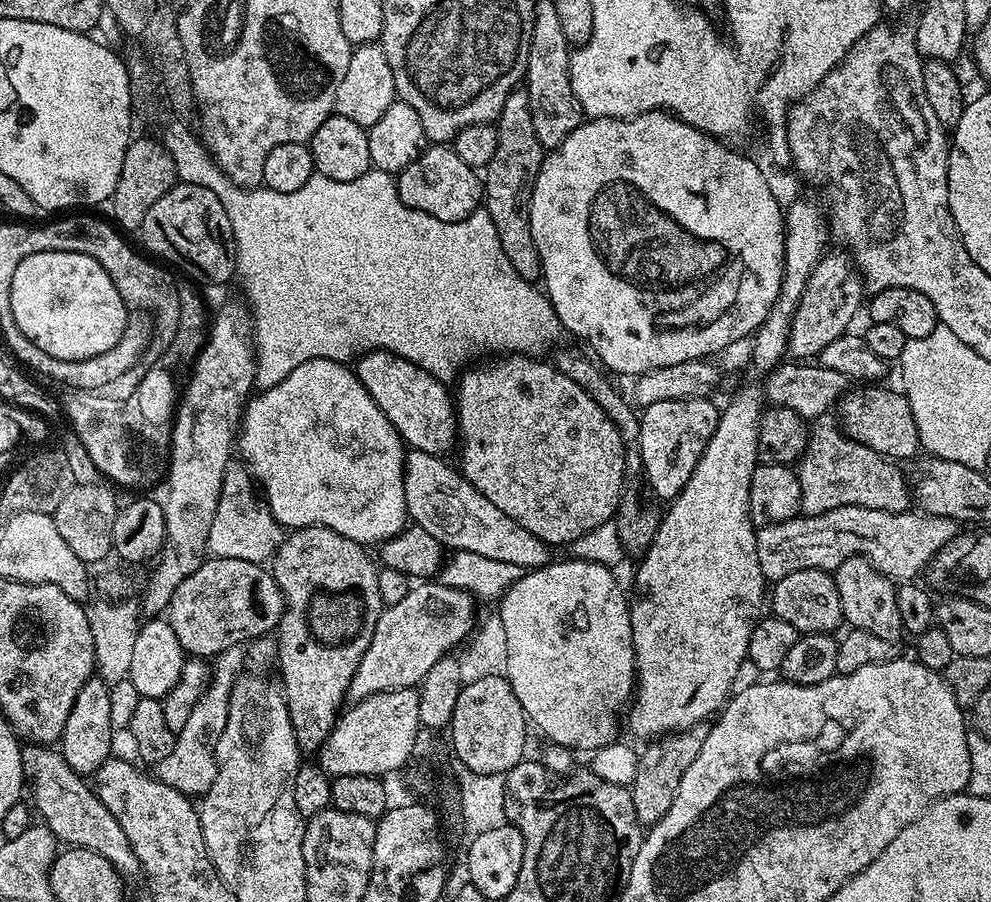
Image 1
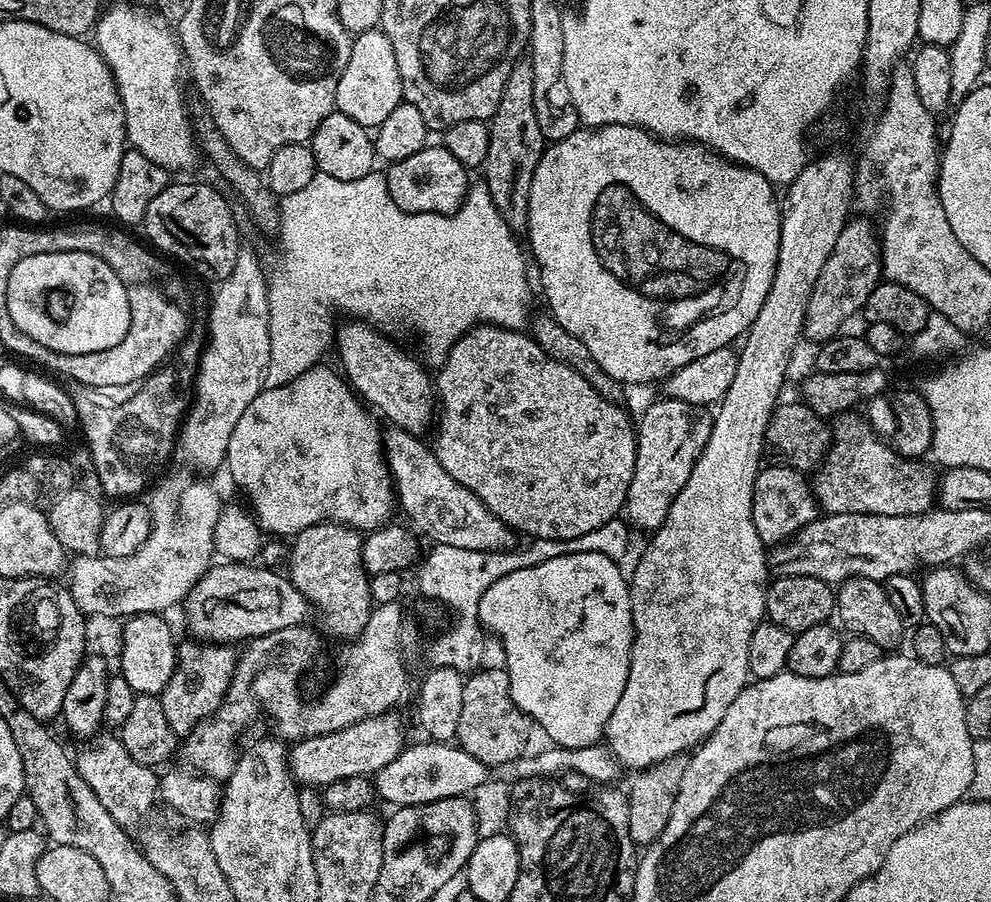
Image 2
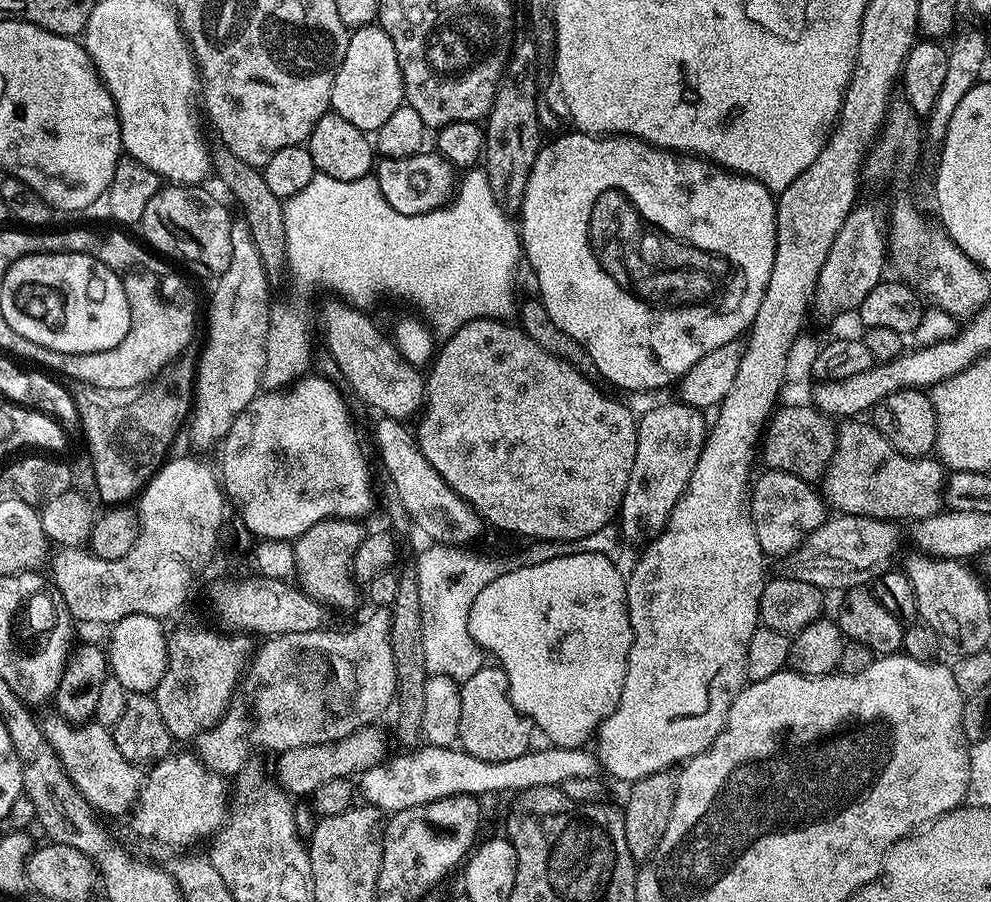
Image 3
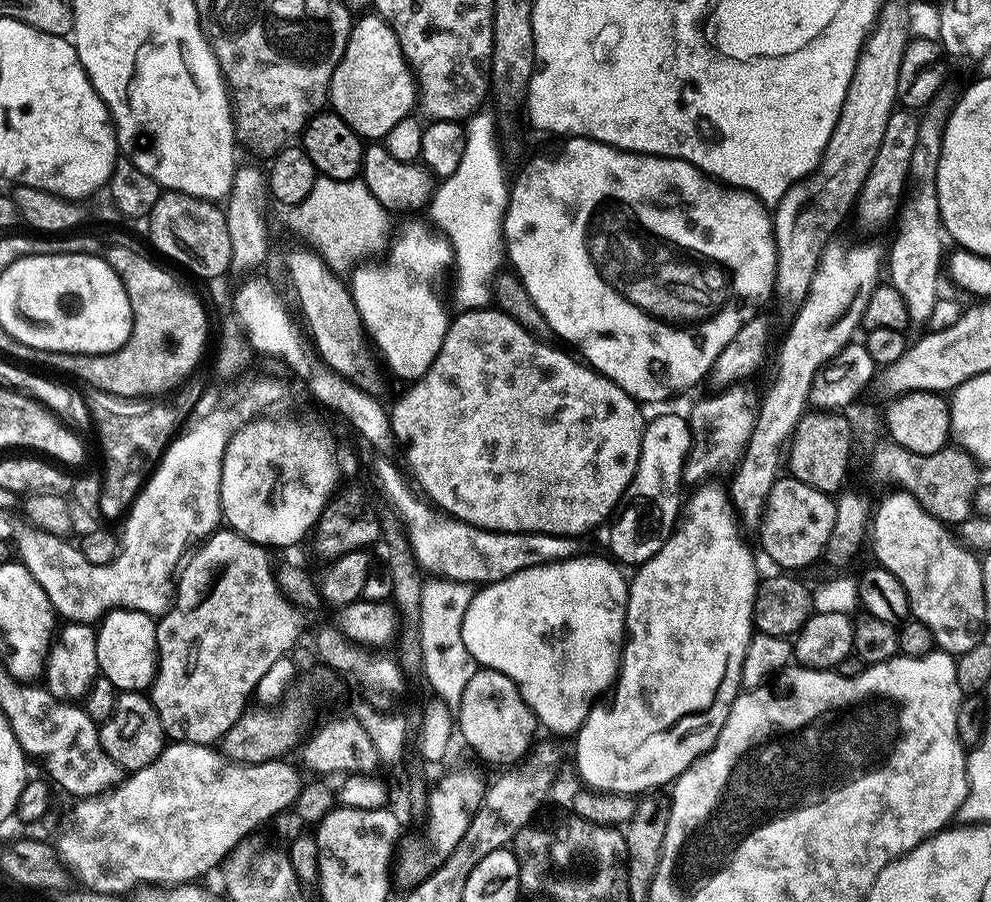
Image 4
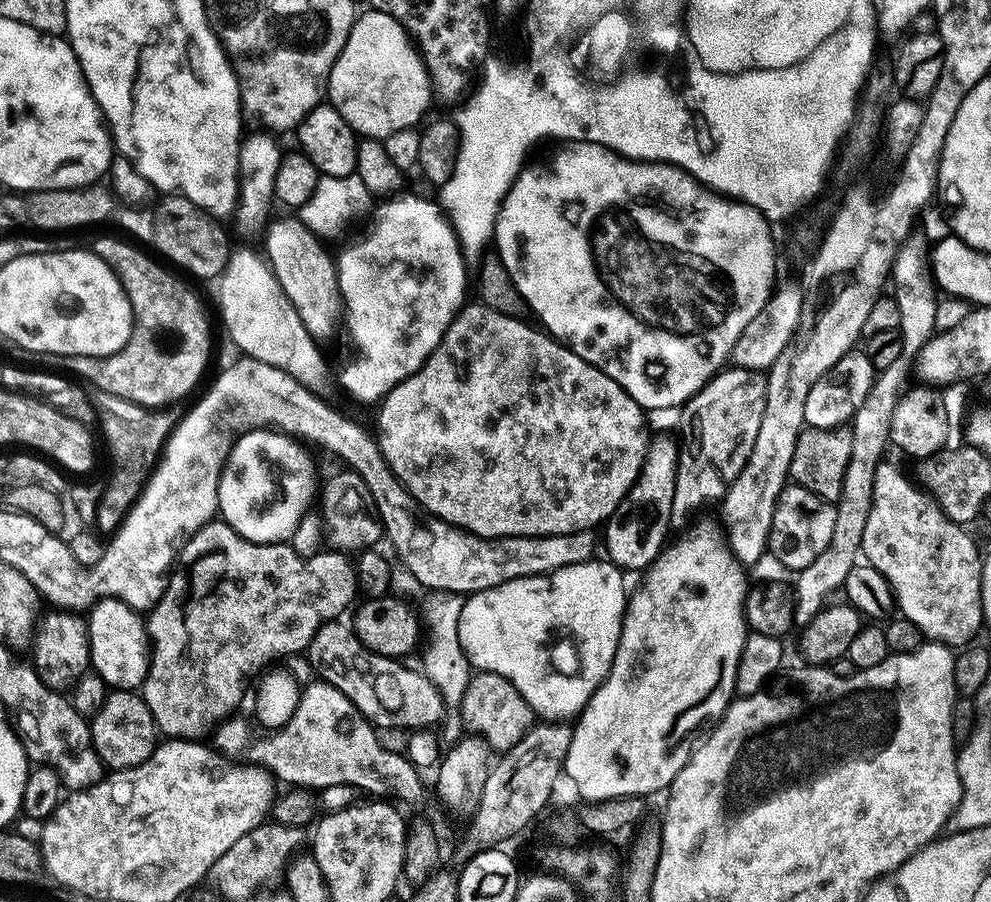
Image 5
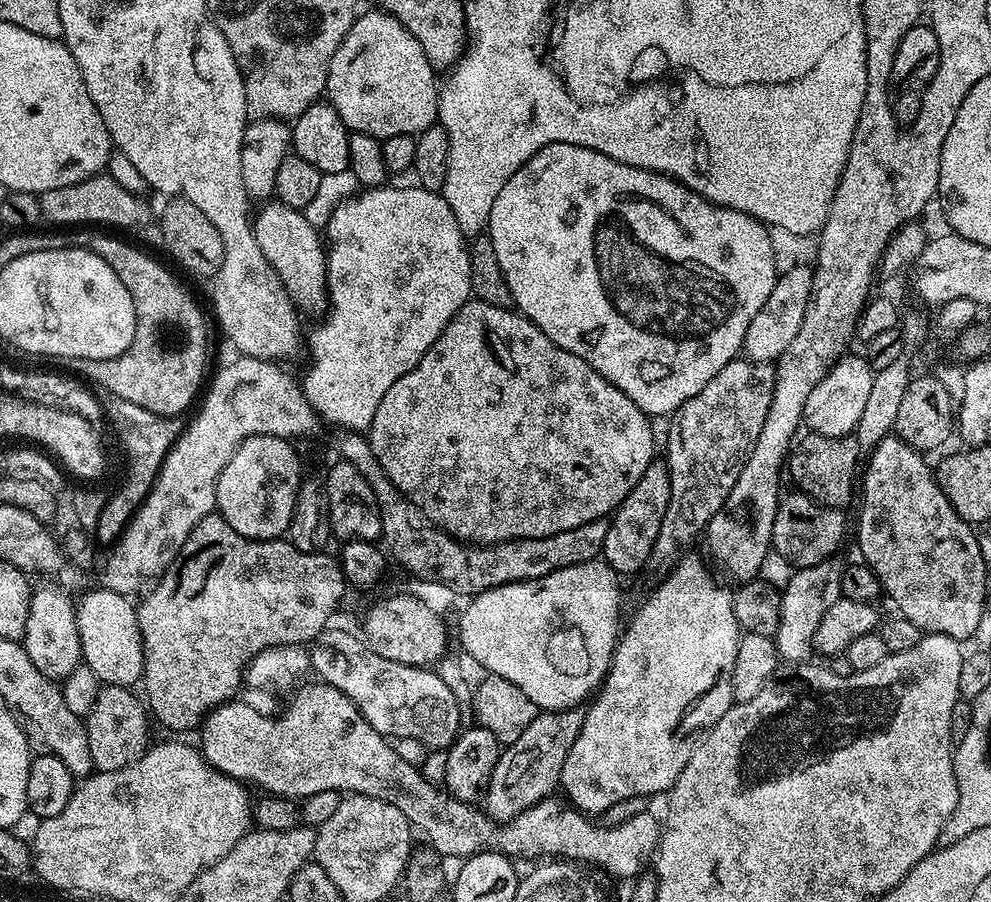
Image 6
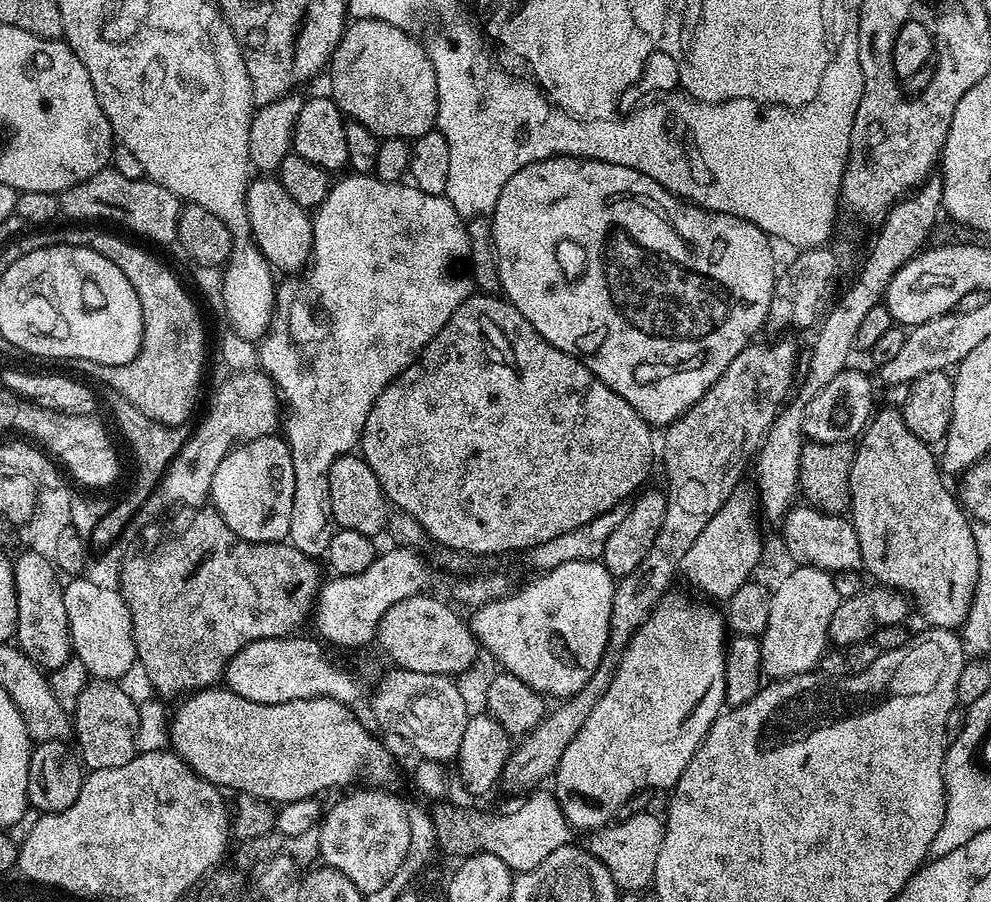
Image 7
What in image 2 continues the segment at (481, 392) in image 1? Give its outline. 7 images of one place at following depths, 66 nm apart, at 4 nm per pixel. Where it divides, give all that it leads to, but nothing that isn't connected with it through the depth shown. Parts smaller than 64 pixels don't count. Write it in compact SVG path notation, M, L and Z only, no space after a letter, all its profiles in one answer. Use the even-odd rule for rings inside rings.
M477 324L462 338L458 338L458 342L454 342L437 372L440 373L435 373L434 376L434 396L438 401L438 419L434 424L436 458L451 478L472 491L506 527L517 534L525 532L528 538L570 540L598 530L603 523L621 515L636 465L636 428L633 421L632 424L628 421L628 416L620 404L612 404L602 398L602 395L570 365L555 361L544 354L542 347L535 343L531 335L523 331L500 328L497 324Z

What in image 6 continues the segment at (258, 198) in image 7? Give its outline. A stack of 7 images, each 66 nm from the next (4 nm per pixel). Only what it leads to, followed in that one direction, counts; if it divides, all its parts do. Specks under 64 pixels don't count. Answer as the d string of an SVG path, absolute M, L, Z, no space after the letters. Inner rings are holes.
M268 202L261 208L264 209L254 216L254 231L262 254L266 254L270 266L283 282L288 297L301 313L323 313L330 304L327 290L328 257L325 241L321 233L320 236L316 233L319 232L317 225L311 224L301 209L279 202Z

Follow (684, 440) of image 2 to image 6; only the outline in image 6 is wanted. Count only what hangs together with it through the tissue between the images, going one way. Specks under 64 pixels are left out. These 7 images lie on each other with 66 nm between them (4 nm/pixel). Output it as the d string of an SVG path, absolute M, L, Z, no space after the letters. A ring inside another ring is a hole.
M653 462L610 517L602 553L603 563L610 565L618 574L643 569L654 550L654 540L658 538L662 518L666 518L666 506L670 506L668 466L664 462Z

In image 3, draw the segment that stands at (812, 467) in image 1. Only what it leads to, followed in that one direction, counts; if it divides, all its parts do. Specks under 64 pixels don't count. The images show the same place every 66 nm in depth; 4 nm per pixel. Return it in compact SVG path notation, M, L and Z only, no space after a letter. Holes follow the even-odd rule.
M852 418L839 425L836 435L836 454L828 467L828 475L822 482L827 503L831 507L833 504L837 513L846 516L869 516L871 520L885 522L896 522L898 518L919 522L937 516L946 504L945 465L931 455L902 454L875 423L863 424L862 421L863 419L860 418Z

